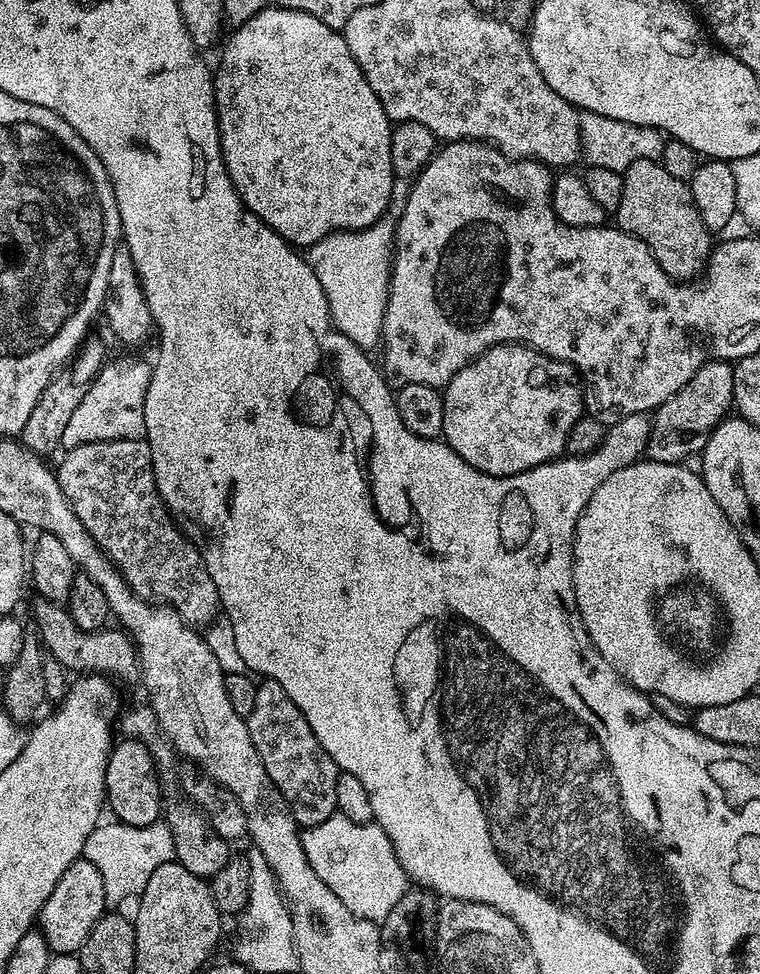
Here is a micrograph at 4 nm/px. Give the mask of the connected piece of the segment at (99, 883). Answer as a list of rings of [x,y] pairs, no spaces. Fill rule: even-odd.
[[[78,859],[58,878],[58,886],[50,890],[50,896],[42,906],[38,917],[39,931],[43,932],[49,949],[56,954],[76,954],[90,938],[90,930],[106,911],[106,890],[98,867],[86,859]]]

